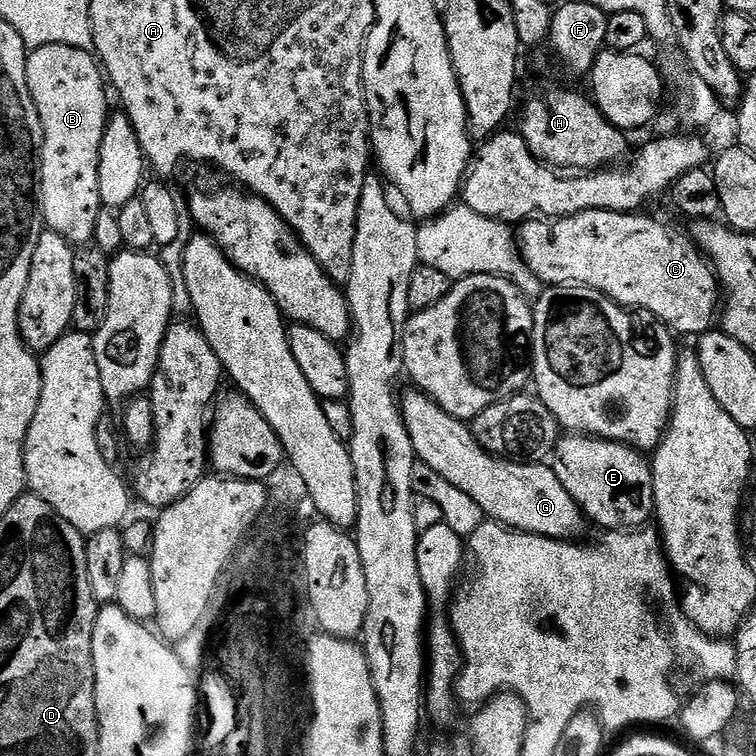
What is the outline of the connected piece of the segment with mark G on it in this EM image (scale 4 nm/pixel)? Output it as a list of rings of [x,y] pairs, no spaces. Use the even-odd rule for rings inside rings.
[[[419,390],[403,393],[400,400],[400,412],[404,415],[404,425],[410,434],[410,442],[416,451],[417,461],[430,466],[431,470],[446,478],[447,482],[462,490],[469,498],[474,498],[480,507],[481,512],[489,521],[503,524],[504,527],[512,529],[514,532],[529,532],[535,536],[545,536],[551,540],[568,540],[576,538],[586,525],[586,517],[580,508],[566,494],[566,486],[558,482],[558,474],[547,463],[526,464],[523,462],[513,462],[508,458],[494,456],[486,451],[479,442],[476,441],[475,434],[465,421],[454,418],[442,410],[442,406],[435,404],[430,397],[425,396]]]

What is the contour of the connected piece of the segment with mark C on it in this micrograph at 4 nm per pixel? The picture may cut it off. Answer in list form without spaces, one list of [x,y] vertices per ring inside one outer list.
[[[591,208],[573,216],[529,218],[519,225],[520,232],[518,228],[520,257],[538,277],[541,285],[583,284],[629,310],[649,312],[677,337],[699,338],[705,332],[713,331],[715,324],[712,323],[715,320],[717,323],[722,308],[722,287],[715,268],[685,233],[683,236],[676,232],[672,236],[666,225],[640,215],[636,212],[607,212],[601,208]]]

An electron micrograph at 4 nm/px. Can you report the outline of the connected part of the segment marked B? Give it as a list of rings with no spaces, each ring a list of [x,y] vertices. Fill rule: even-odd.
[[[51,44],[29,51],[26,78],[44,135],[43,145],[38,152],[38,199],[47,231],[62,234],[62,238],[66,238],[73,246],[91,245],[95,223],[102,211],[98,194],[98,162],[102,150],[102,134],[110,115],[106,77],[92,52]]]

